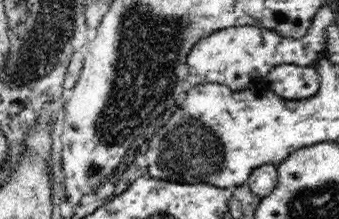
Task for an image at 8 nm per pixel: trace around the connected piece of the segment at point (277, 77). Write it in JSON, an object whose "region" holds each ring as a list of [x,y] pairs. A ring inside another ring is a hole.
{"region":[[[282,64],[267,73],[270,90],[287,100],[301,100],[314,95],[320,86],[320,75],[314,66]]]}

